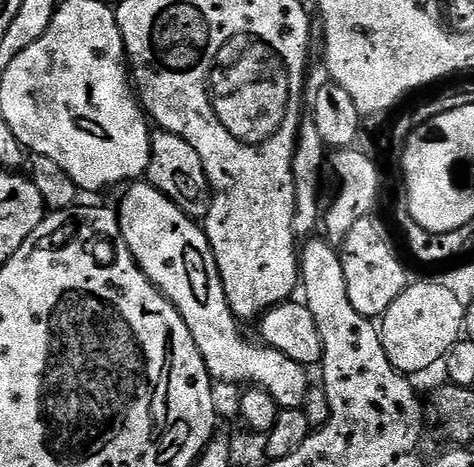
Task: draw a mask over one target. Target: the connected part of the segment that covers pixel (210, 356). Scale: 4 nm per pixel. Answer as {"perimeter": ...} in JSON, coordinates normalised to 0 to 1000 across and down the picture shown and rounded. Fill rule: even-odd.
{"perimeter":[[[278,390],[259,411],[262,422],[249,443],[257,510],[287,567],[369,655],[384,690],[392,690],[392,707],[401,707],[401,724],[409,724],[449,816],[546,827],[574,846],[584,874],[639,874],[654,829],[652,790],[576,745],[538,745],[506,713],[508,696],[481,653],[468,595],[428,486],[361,424],[344,420],[323,394]]]}

